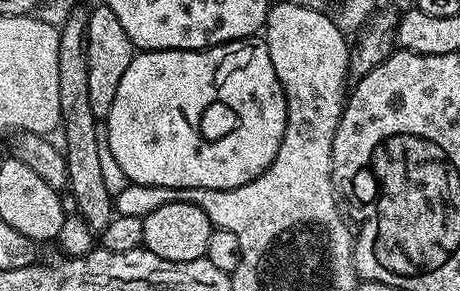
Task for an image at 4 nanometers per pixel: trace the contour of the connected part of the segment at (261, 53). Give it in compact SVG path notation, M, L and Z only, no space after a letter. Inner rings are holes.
M253 38L233 39L230 43L222 43L219 47L207 47L205 51L138 51L131 61L130 68L120 77L120 86L116 88L116 98L112 101L112 109L104 121L104 143L110 146L110 155L114 163L127 176L131 183L140 185L168 185L169 187L203 187L206 191L220 189L236 189L240 185L248 185L248 181L256 181L268 165L276 157L280 145L284 141L286 128L286 98L282 92L280 81L274 72L272 57L268 53L265 42Z

